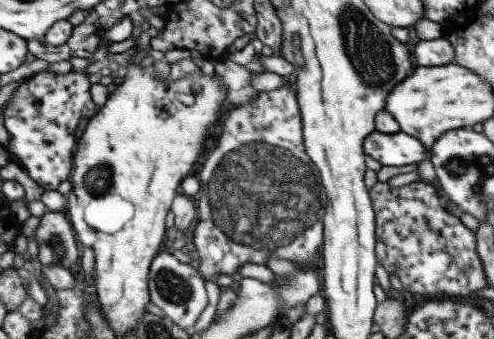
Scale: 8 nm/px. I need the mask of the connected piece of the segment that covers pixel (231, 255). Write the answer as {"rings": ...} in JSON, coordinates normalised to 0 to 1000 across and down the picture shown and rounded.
{"rings":[[[581,257],[559,263],[555,268],[530,268],[522,274],[522,286],[510,304],[496,310],[472,310],[457,333],[435,416],[423,445],[407,472],[395,516],[401,516],[405,587],[401,587],[399,658],[385,678],[383,693],[389,699],[395,740],[401,743],[405,764],[405,811],[417,829],[433,829],[441,823],[441,811],[474,811],[490,776],[526,776],[538,782],[543,764],[551,758],[569,758],[591,770],[601,782],[632,782],[648,764],[648,729],[654,717],[654,643],[660,619],[662,575],[652,531],[648,528],[648,504],[632,490],[628,460],[619,451],[613,410],[613,366],[609,330],[601,298],[601,280]]]}

